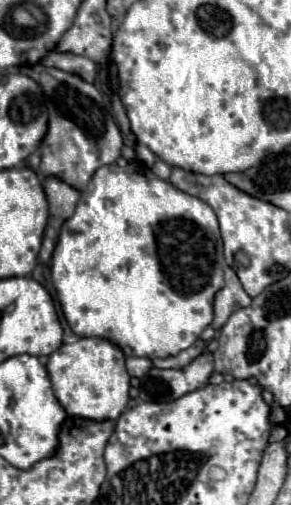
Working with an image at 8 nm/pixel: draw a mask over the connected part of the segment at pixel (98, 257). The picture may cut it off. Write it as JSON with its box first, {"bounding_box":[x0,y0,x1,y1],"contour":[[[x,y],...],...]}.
{"bounding_box":[50,162,224,358],"contour":[[[132,162],[130,170],[120,168],[118,164],[102,166],[100,170],[96,170],[92,180],[88,182],[88,188],[80,194],[80,202],[78,202],[74,216],[64,222],[64,230],[58,238],[58,244],[56,244],[54,254],[52,254],[52,264],[50,264],[52,283],[62,312],[64,312],[64,318],[68,322],[68,326],[72,328],[72,332],[78,338],[82,338],[82,336],[106,338],[112,344],[118,344],[118,348],[122,348],[122,352],[126,356],[144,356],[144,358],[176,356],[178,352],[186,350],[188,346],[192,346],[196,342],[200,332],[212,322],[212,300],[214,300],[214,294],[224,284],[222,268],[224,268],[222,238],[220,238],[218,220],[216,220],[214,210],[206,202],[202,202],[200,198],[194,198],[194,196],[174,188],[170,182],[156,178],[152,174],[152,170],[148,170],[146,166],[142,166],[138,162]]]}

